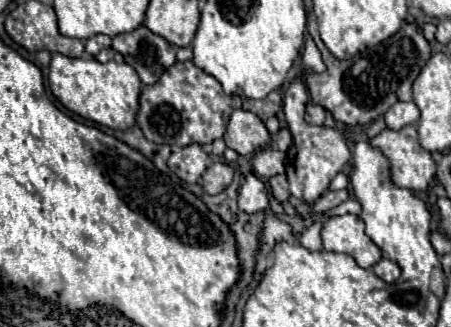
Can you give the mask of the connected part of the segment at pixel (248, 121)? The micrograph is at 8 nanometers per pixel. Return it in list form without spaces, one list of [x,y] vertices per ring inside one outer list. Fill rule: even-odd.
[[[236,109],[230,117],[224,141],[236,153],[252,155],[268,145],[274,145],[280,151],[288,151],[288,147],[292,145],[292,135],[288,129],[270,133],[258,115],[244,109]]]

